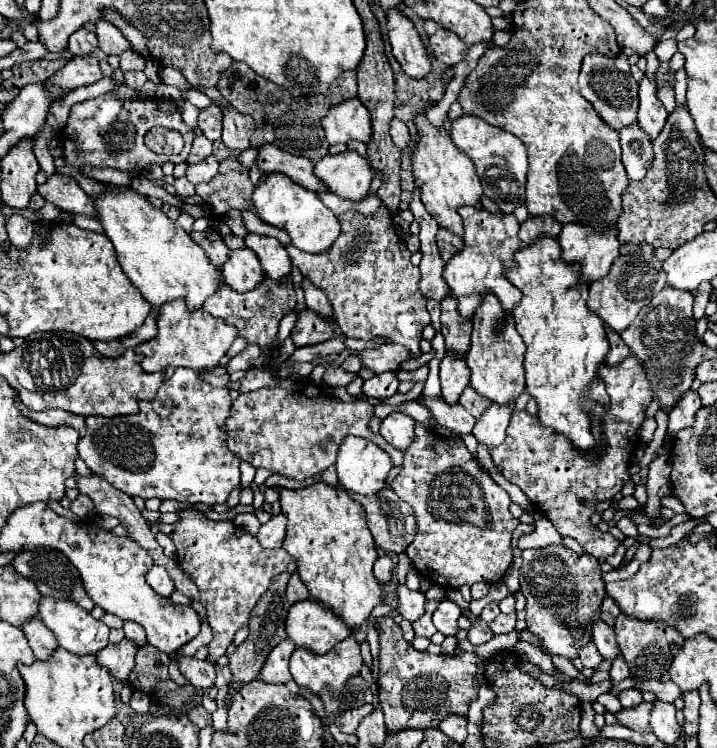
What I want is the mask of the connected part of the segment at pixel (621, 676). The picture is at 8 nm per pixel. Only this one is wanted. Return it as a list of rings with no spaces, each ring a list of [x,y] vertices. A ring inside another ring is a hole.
[[[618,656],[618,658],[612,662],[612,670],[610,670],[610,682],[612,682],[612,686],[618,686],[618,684],[620,684],[622,680],[626,680],[628,676],[630,676],[628,666],[626,666],[624,658]]]

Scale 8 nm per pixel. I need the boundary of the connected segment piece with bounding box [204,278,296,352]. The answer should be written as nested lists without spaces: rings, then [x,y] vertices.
[[[264,278],[264,282],[256,290],[250,290],[246,294],[238,294],[238,292],[230,290],[224,284],[214,296],[208,298],[208,302],[204,302],[204,310],[210,312],[212,316],[222,316],[224,322],[234,324],[238,328],[240,336],[248,338],[248,342],[260,344],[262,352],[268,352],[268,346],[276,338],[278,324],[280,324],[282,316],[286,316],[288,312],[292,312],[294,304],[296,304],[296,294],[294,294],[292,282],[276,284],[270,278]]]

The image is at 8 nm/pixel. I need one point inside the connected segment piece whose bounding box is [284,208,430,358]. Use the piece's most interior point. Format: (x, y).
(373, 287)

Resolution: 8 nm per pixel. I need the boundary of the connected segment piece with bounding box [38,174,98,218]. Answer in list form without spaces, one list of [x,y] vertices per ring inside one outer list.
[[[58,174],[50,176],[42,186],[38,186],[38,192],[64,212],[98,218],[94,200],[76,184],[76,180],[68,176],[58,176]]]

